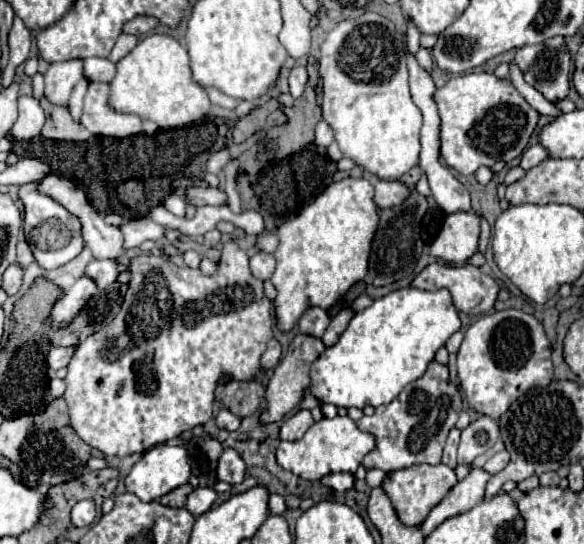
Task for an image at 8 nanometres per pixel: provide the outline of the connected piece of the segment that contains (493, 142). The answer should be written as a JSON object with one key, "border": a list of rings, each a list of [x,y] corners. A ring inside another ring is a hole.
{"border":[[[487,72],[451,78],[445,86],[435,90],[433,100],[441,116],[441,158],[459,174],[475,174],[479,166],[493,166],[497,154],[503,162],[519,158],[539,120],[539,114],[515,90],[511,80],[499,80]]]}

